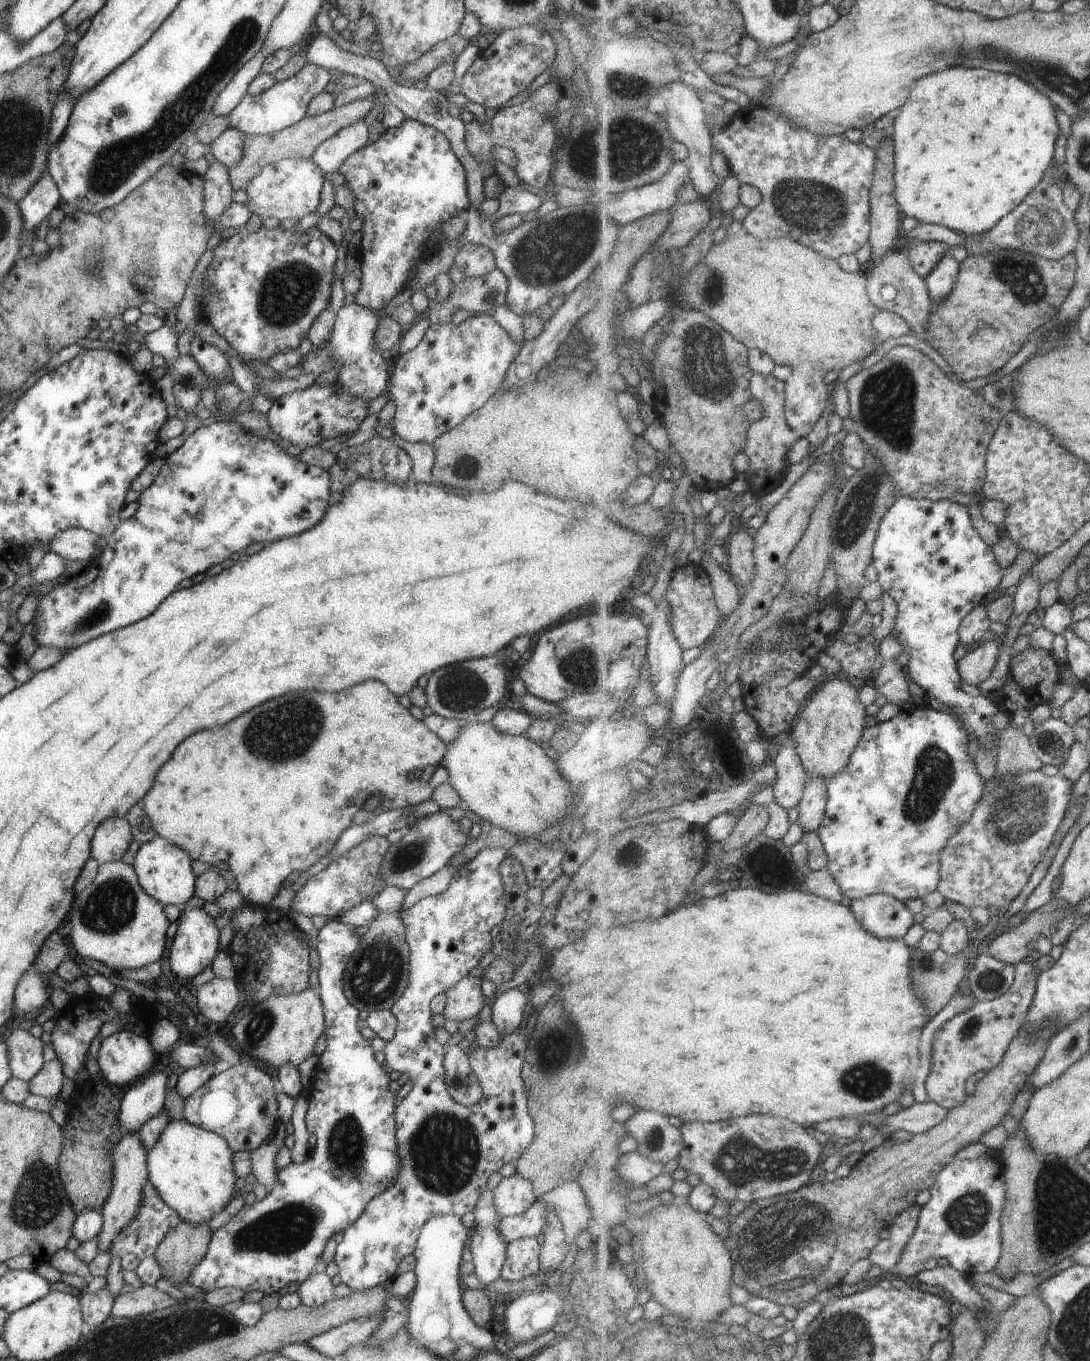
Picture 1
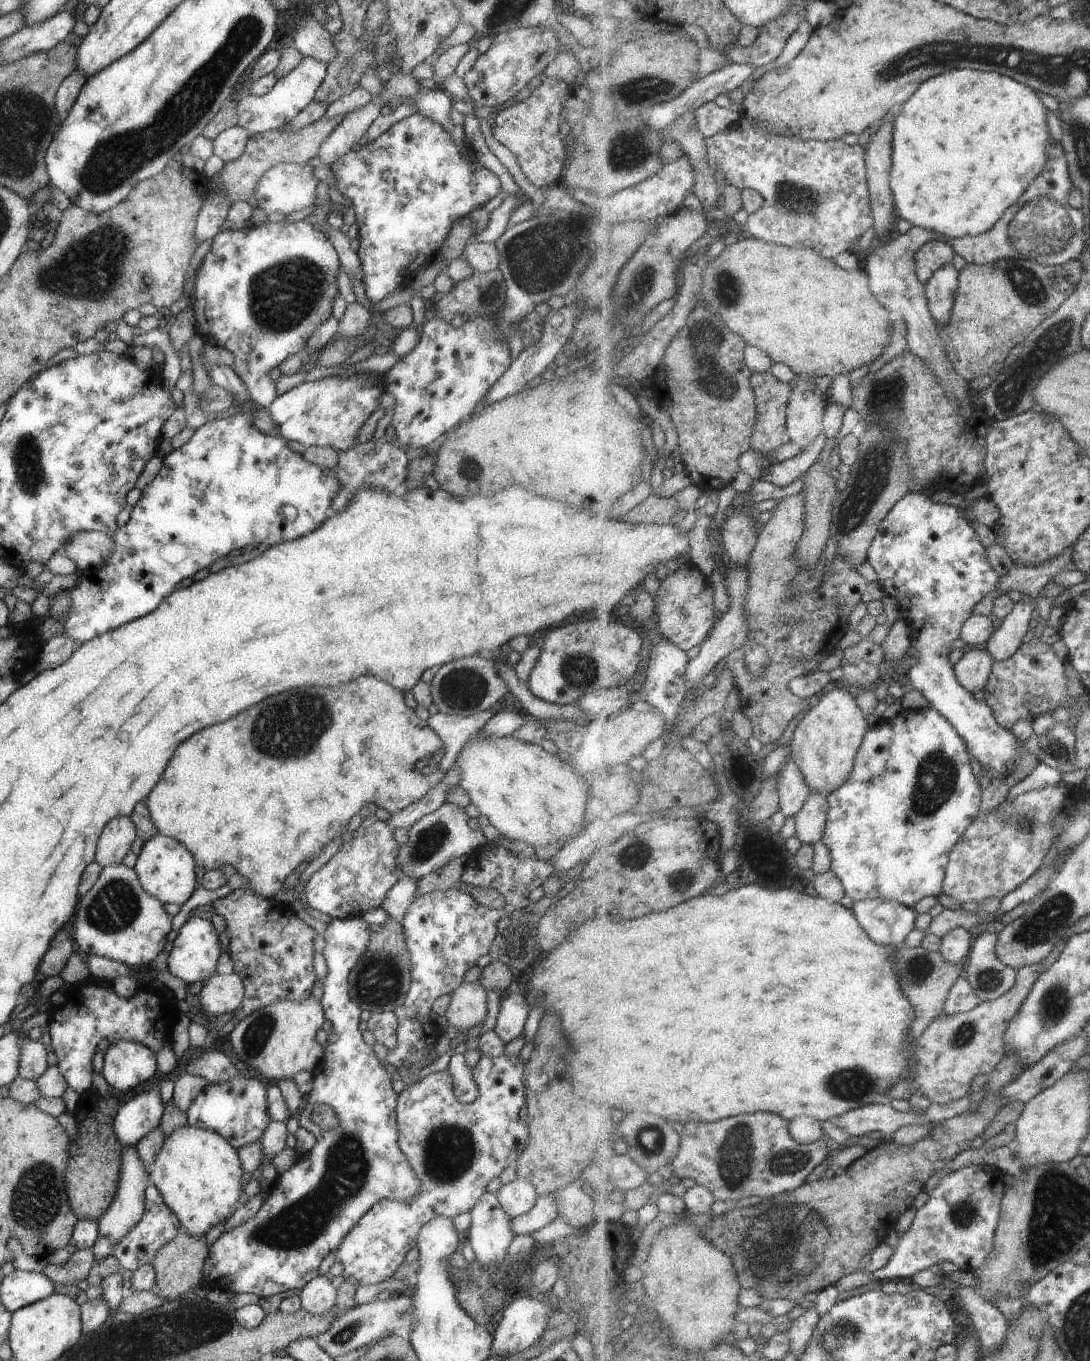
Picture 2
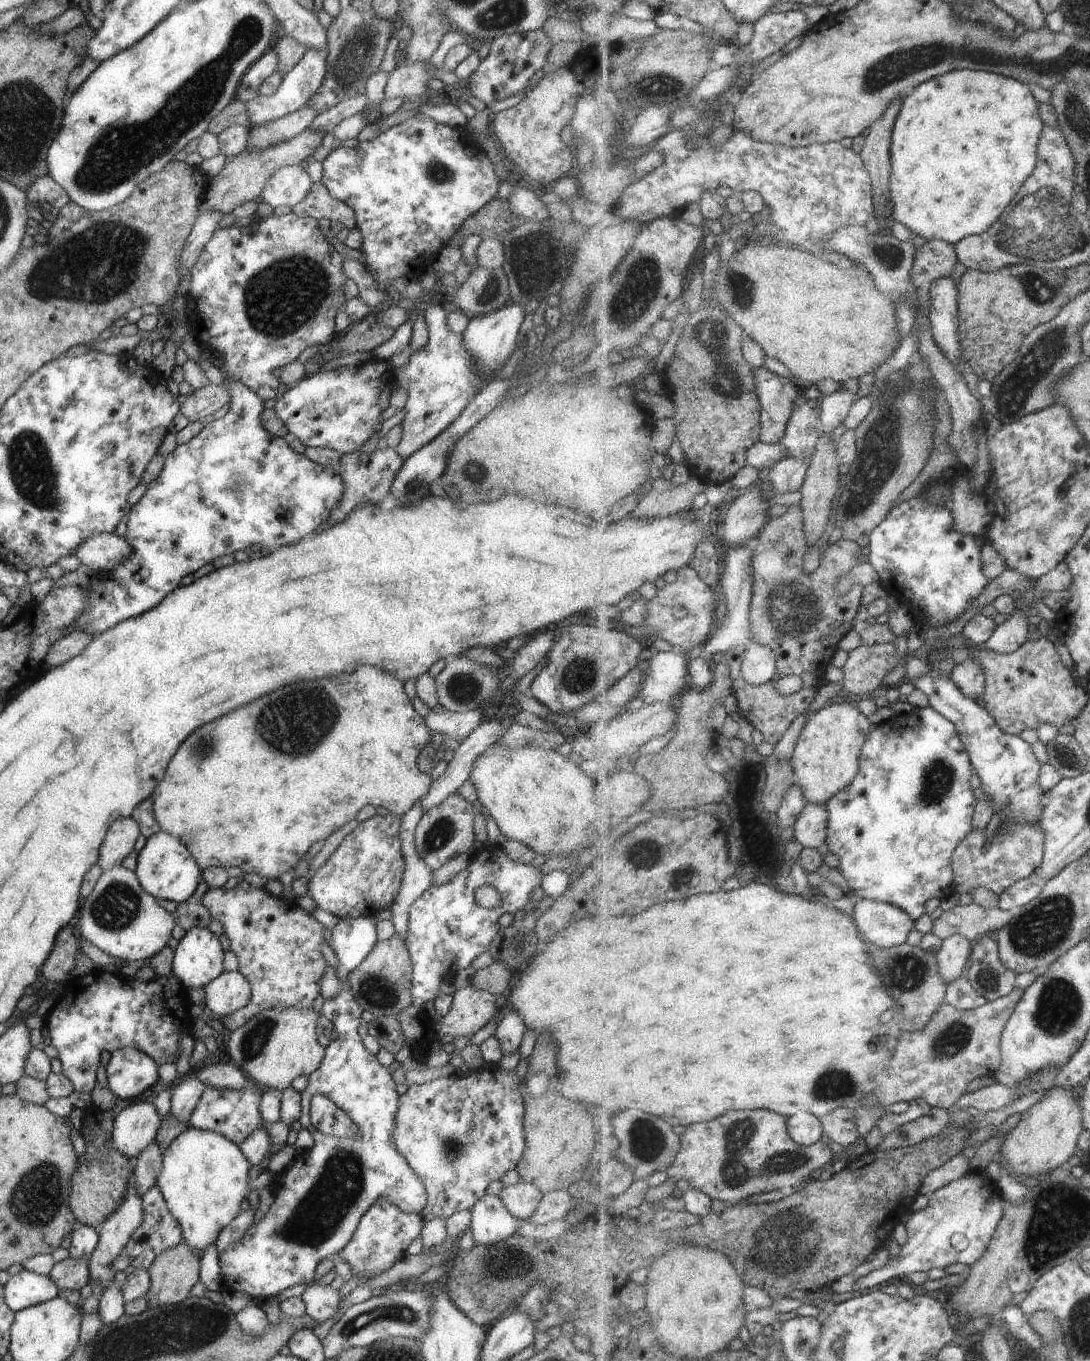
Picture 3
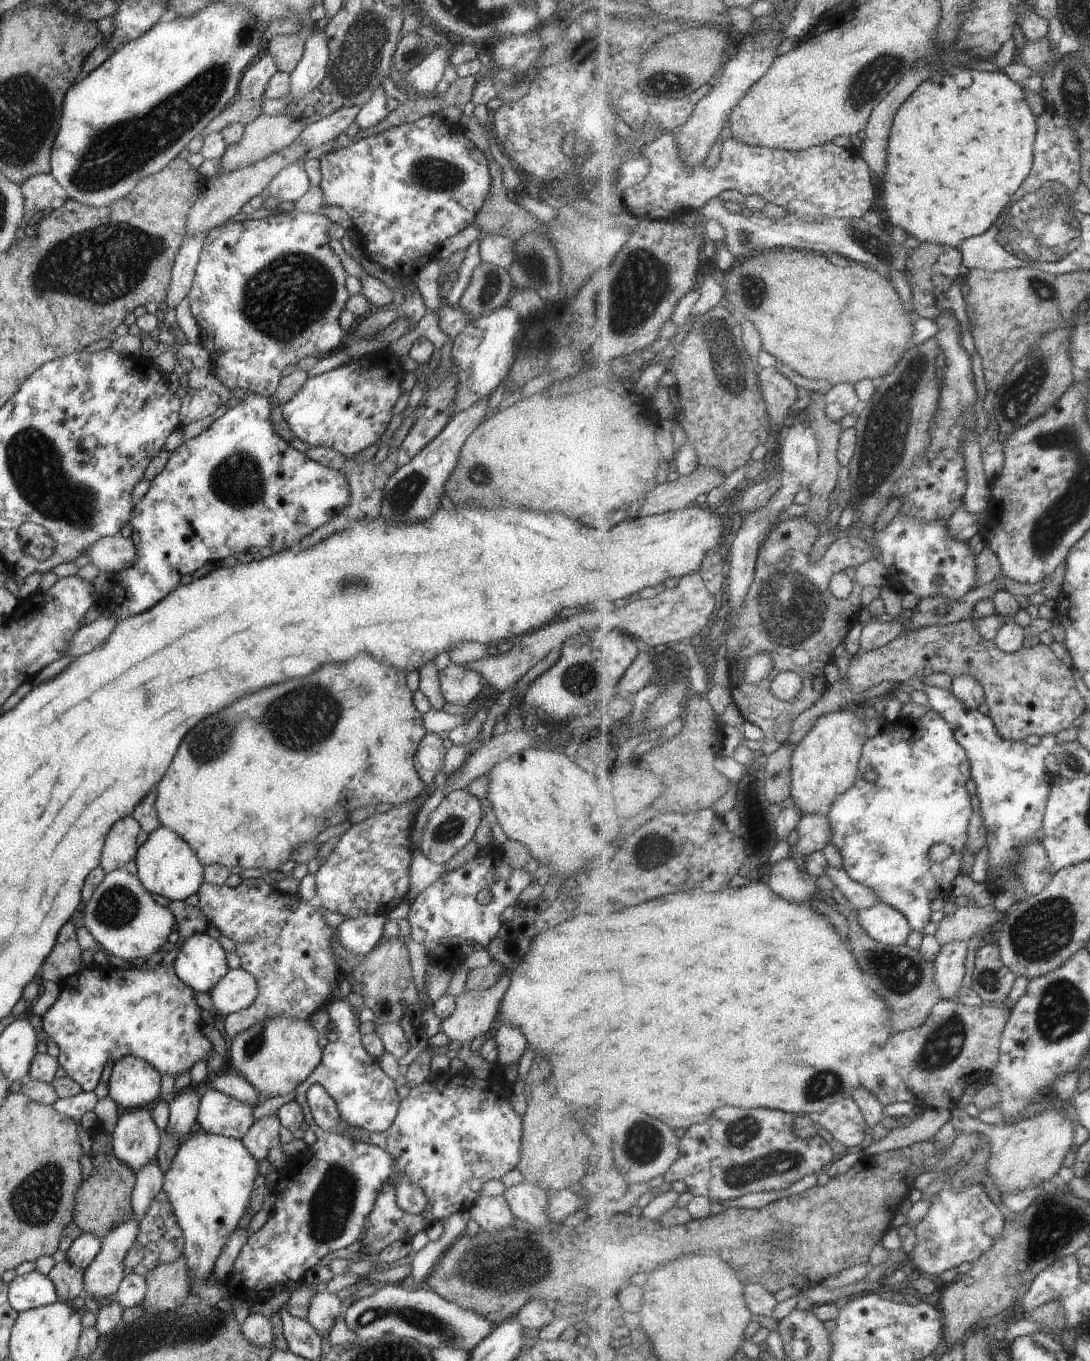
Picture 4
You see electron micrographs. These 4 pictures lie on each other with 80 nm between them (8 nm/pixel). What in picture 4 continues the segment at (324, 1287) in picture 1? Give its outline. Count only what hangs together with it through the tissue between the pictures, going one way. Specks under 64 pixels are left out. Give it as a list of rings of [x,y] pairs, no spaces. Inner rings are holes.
[[[325,1290],[324,1292],[313,1291],[309,1296],[306,1322],[311,1324],[317,1333],[329,1333],[337,1316],[341,1314],[341,1295]]]

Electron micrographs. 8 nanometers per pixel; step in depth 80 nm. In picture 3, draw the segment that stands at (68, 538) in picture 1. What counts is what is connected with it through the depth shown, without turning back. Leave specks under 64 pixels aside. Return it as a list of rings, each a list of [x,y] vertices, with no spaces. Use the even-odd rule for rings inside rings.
[[[94,533],[77,546],[72,551],[72,555],[80,561],[81,565],[99,575],[111,570],[121,560],[125,560],[129,552],[130,548],[121,536],[113,533]]]

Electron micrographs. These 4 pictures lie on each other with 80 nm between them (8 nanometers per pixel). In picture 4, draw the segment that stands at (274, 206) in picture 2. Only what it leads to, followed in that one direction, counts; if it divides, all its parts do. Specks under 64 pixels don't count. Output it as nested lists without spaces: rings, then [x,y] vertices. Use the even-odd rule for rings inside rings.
[[[304,160],[285,166],[279,170],[269,183],[267,191],[269,196],[278,203],[295,203],[309,187],[308,177],[305,174]]]

